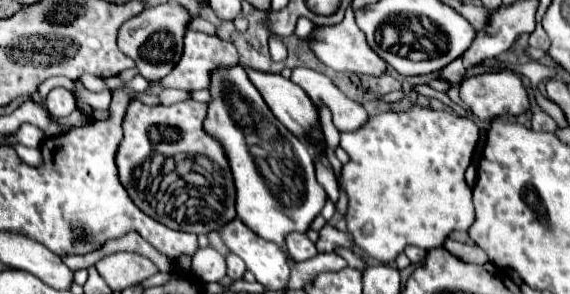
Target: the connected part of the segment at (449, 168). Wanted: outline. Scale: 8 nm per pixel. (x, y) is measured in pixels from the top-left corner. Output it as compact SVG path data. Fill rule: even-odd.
M421 106L371 116L359 130L341 134L341 148L351 158L347 166L343 164L341 184L349 196L345 220L355 246L365 250L365 256L389 264L407 244L431 250L443 246L445 238L453 230L467 230L475 220L475 210L471 202L471 188L463 182L463 174L471 164L477 140L479 128L469 118Z

